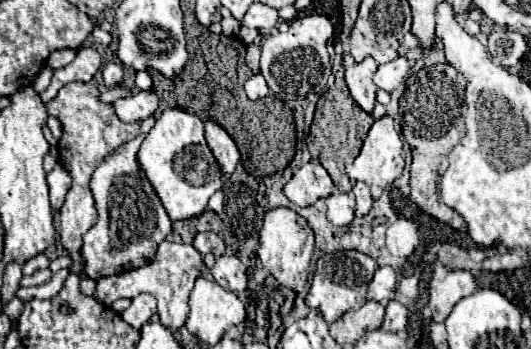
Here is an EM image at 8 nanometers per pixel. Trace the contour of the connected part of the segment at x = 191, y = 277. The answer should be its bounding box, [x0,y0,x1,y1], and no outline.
[94,241,202,331]

